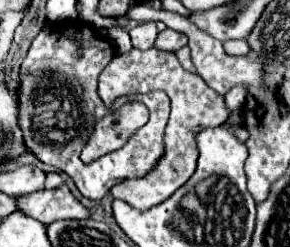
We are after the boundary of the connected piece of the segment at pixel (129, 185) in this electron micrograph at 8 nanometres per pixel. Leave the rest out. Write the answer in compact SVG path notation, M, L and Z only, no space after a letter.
M134 48L126 54L118 54L112 58L112 62L102 72L100 84L98 84L98 92L108 108L118 97L152 92L152 90L164 90L170 98L171 111L170 120L166 126L164 156L158 160L154 170L148 172L146 176L142 176L138 180L124 180L110 190L114 198L124 200L138 210L148 210L152 206L162 204L180 186L184 186L184 182L196 170L198 150L196 150L194 132L204 126L220 126L230 116L224 106L224 98L218 92L214 92L198 74L186 72L180 66L174 52L164 52L164 50L156 50L156 48L142 52L142 50Z

